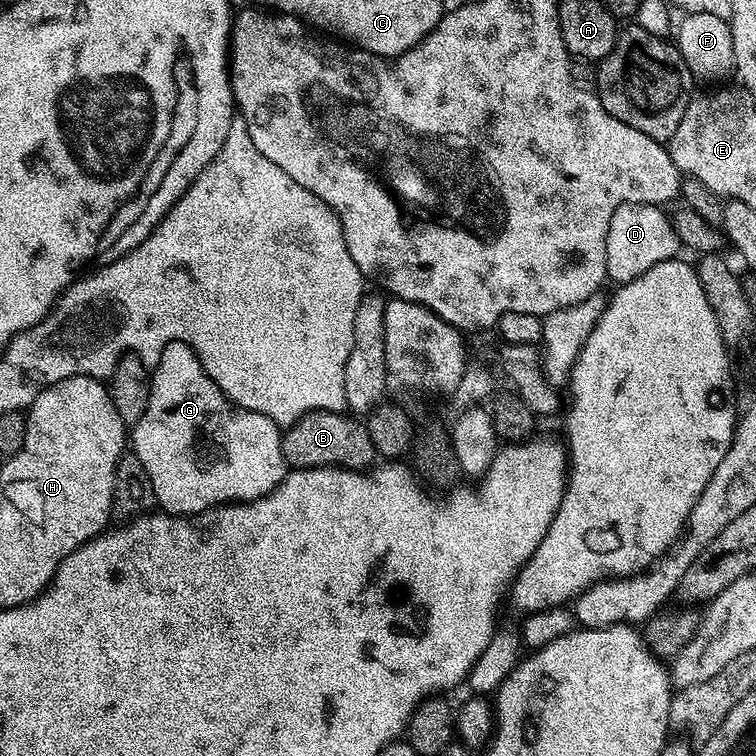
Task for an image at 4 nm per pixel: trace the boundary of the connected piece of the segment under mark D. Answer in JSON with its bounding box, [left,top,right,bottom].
[606,204,682,285]

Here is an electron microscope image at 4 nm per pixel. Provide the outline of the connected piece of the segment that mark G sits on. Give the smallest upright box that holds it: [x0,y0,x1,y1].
[130,342,286,518]

